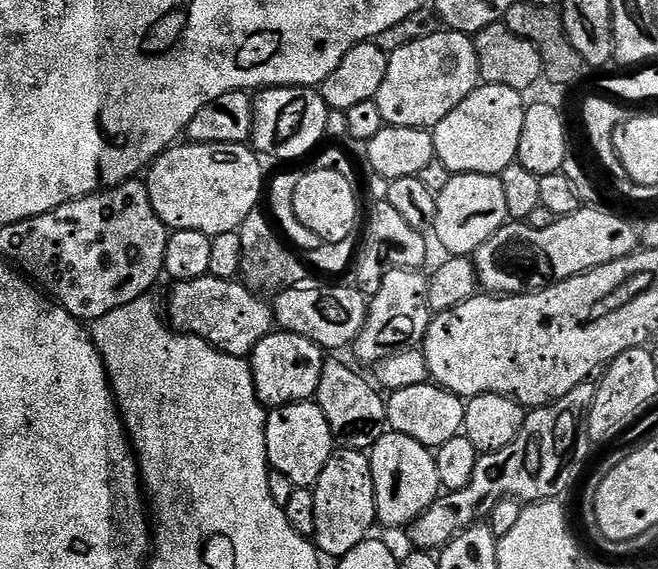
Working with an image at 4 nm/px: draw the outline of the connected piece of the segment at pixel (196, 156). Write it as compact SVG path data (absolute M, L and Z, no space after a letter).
M177 143L157 156L146 172L154 214L158 214L169 230L198 230L210 237L239 230L246 216L258 208L266 192L266 176L264 180L264 168L259 159L261 157L248 144Z

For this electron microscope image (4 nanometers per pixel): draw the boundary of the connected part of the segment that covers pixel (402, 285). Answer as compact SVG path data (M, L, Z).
M399 268L398 270L390 270L385 274L382 286L370 298L368 317L354 345L356 356L362 363L375 366L381 364L386 358L403 352L406 348L423 345L424 336L428 332L428 324L434 315L432 309L428 307L429 277L423 276L424 274L423 271L415 268Z

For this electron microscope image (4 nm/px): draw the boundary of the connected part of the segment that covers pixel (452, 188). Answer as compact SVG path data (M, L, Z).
M461 172L453 175L444 188L439 189L438 218L434 240L445 248L448 256L471 257L504 224L509 223L506 210L506 193L502 190L499 176Z

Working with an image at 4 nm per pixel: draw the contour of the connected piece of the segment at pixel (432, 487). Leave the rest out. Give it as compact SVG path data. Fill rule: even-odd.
M388 430L372 445L370 459L374 478L374 494L376 495L376 518L381 525L385 524L388 528L407 529L429 506L441 499L442 485L438 478L436 457L433 449L422 446L422 442L414 442L414 438L406 438L406 434Z

